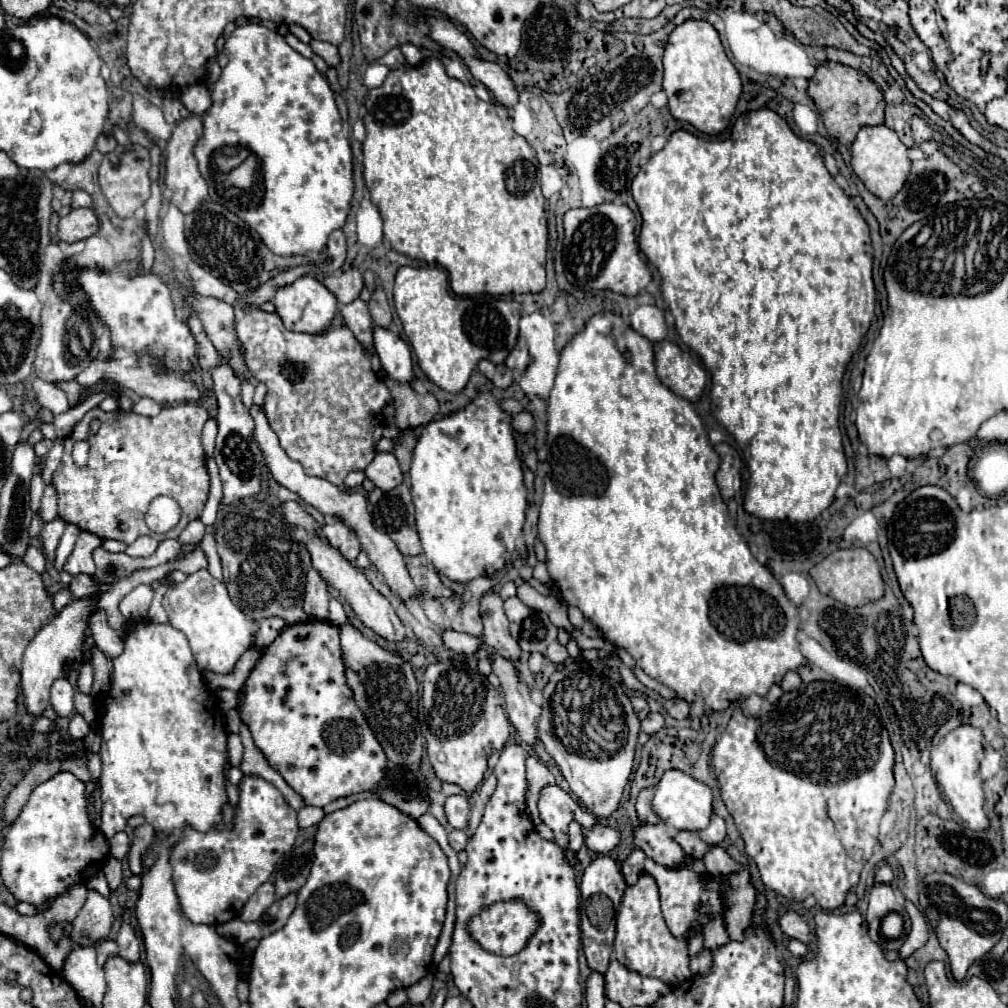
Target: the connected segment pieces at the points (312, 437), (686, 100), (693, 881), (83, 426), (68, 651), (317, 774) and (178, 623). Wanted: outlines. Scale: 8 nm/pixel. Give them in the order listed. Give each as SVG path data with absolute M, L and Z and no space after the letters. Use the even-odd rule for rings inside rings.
M249 309L247 313L241 313L239 319L237 319L237 337L239 337L239 341L241 341L243 347L245 347L245 361L247 361L249 371L253 373L255 379L263 381L263 383L267 385L267 389L269 389L267 399L265 399L265 405L263 405L263 411L265 411L265 415L267 415L267 421L269 421L271 429L277 433L277 437L279 437L279 441L281 441L281 447L287 451L287 455L289 455L293 461L301 463L301 465L303 465L303 471L305 471L307 475L323 477L323 479L327 479L327 481L331 481L331 483L335 483L335 485L343 485L343 479L347 477L349 471L365 469L365 467L373 461L373 457L375 457L373 431L375 431L375 427L379 425L379 421L383 419L383 417L381 417L381 411L383 411L383 407L391 401L391 395L389 395L389 389L381 383L381 379L373 373L371 363L369 363L369 359L365 357L365 353L363 353L363 349L361 349L361 345L359 345L359 341L355 339L355 335L353 335L345 325L331 325L327 331L315 333L315 335L311 335L311 333L295 333L295 331L287 331L287 329L283 327L283 323L281 323L281 319L279 319L277 313L265 313L265 311L261 311L261 309Z
M687 19L677 25L665 45L663 69L663 91L667 93L667 107L673 119L687 121L707 135L719 133L729 125L741 95L741 79L733 63L727 59L713 25L703 19Z
M635 849L621 865L623 871L623 879L627 885L635 883L635 875L645 869L649 875L655 877L659 893L661 893L661 909L663 909L663 917L667 921L667 927L671 929L671 933L675 937L683 937L683 939L691 939L695 935L703 935L703 927L711 921L711 919L725 919L725 911L729 907L727 903L727 889L729 889L729 881L723 875L697 875L691 867L689 861L683 861L677 867L663 867L657 863L645 863L645 853L641 849Z
M199 403L167 405L157 417L143 417L131 411L105 413L97 407L91 409L73 427L71 439L65 441L63 459L53 473L59 517L101 539L117 539L129 545L139 535L155 535L143 517L155 497L167 495L181 507L181 521L171 529L171 537L175 539L189 521L201 517L207 501L209 473L201 447L201 429L207 419L209 413ZM93 419L101 423L97 433L89 431ZM75 441L89 443L89 461L85 467L77 467L71 457ZM119 523L125 523L127 531L117 531Z
M75 599L59 615L55 615L27 645L23 655L23 669L21 669L21 691L25 697L27 713L35 717L41 717L45 713L45 709L49 707L49 687L55 679L65 677L71 683L75 683L79 669L87 659L81 645L87 633L87 619L93 609L95 609L95 599L79 599L79 601Z
M307 619L303 623L287 625L279 637L263 649L255 667L249 671L237 697L237 711L241 721L249 727L255 747L265 755L269 765L279 771L281 777L303 797L305 805L325 807L339 797L371 791L375 785L379 785L379 777L383 777L387 771L383 747L371 733L367 719L363 717L359 705L355 705L351 689L345 681L339 627L331 621Z
M207 569L189 575L183 583L173 583L165 591L161 605L167 611L169 623L189 639L201 671L229 673L241 653L253 643L253 631L257 629L255 621L247 621L243 611L231 601L227 587L211 577Z

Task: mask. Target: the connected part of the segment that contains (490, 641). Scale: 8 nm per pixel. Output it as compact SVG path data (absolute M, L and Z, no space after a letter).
M487 591L481 597L479 613L483 621L483 641L491 649L495 649L499 655L509 657L513 661L528 659L509 633L509 621L503 613L503 599L495 591Z

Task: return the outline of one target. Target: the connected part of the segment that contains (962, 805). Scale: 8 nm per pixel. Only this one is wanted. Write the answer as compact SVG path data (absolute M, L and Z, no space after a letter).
M961 725L947 733L947 737L931 751L931 772L935 775L935 781L951 803L955 815L965 823L967 829L973 831L983 831L989 827L989 819L983 811L983 781L979 777L979 763L983 757L983 735L979 729L971 725Z

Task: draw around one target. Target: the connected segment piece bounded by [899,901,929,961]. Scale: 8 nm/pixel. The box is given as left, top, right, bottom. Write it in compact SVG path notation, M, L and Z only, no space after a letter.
M905 903L905 909L909 913L909 919L911 919L911 931L903 943L903 947L899 949L899 959L905 961L907 957L911 957L919 947L923 947L927 943L927 937L929 937L929 927L927 927L927 921L925 917L917 911L917 907L913 903Z

